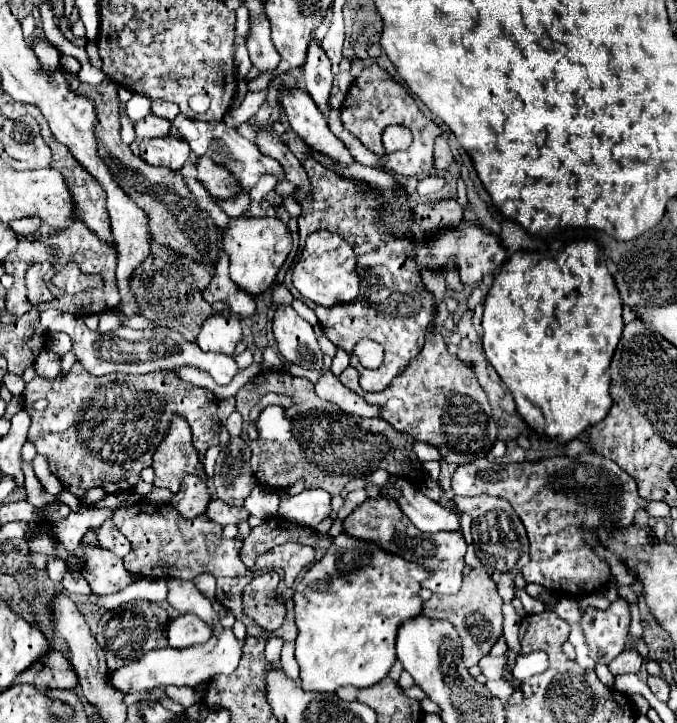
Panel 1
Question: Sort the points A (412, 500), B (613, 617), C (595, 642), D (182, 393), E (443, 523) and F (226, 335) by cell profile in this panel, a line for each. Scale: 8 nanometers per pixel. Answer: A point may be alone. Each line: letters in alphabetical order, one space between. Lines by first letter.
A E
B C
D
F

